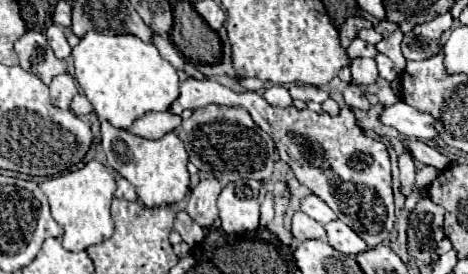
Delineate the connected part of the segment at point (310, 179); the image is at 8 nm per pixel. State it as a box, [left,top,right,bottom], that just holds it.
[171,79,395,247]

